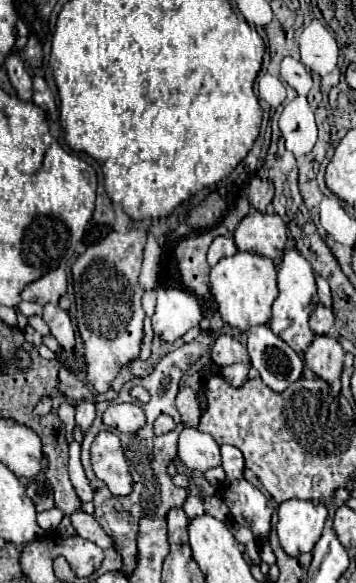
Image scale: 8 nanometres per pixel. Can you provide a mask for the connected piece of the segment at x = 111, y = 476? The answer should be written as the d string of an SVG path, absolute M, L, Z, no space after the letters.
M110 431L98 433L90 451L94 473L110 487L114 495L128 495L132 477L120 447L120 439Z

